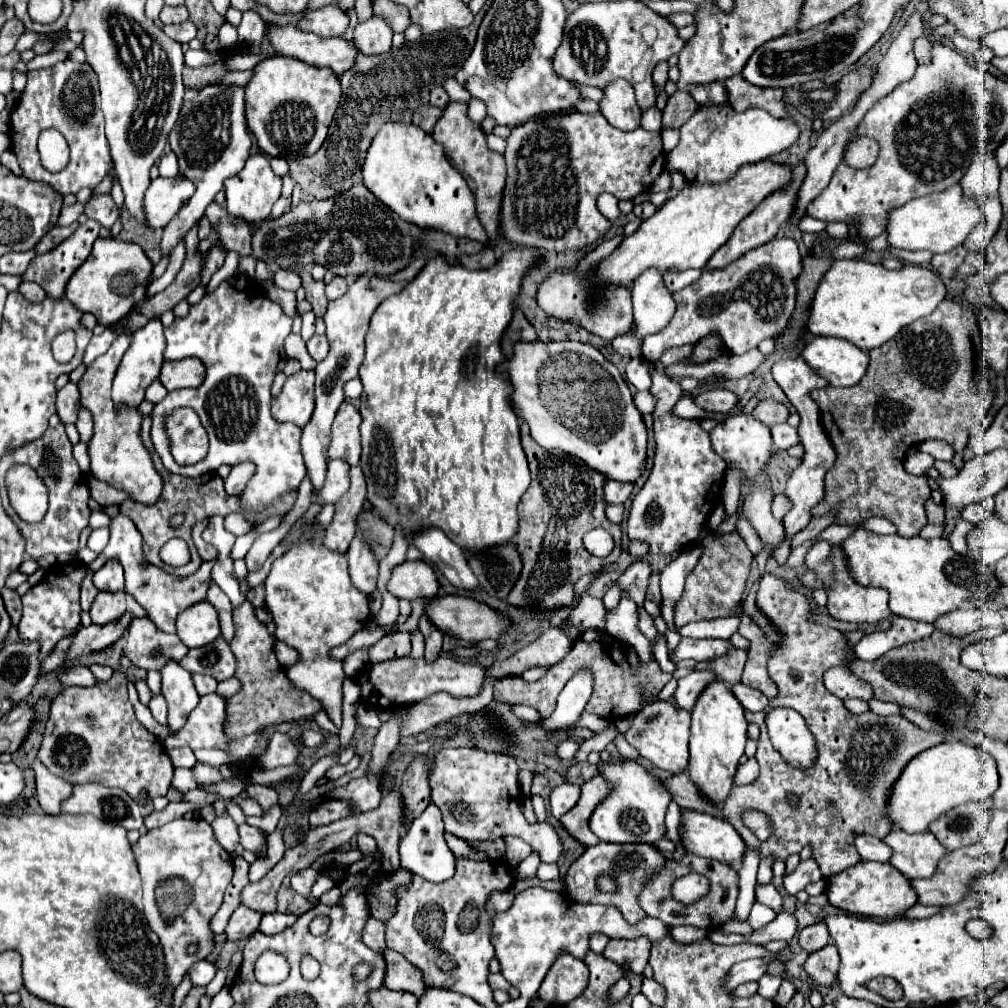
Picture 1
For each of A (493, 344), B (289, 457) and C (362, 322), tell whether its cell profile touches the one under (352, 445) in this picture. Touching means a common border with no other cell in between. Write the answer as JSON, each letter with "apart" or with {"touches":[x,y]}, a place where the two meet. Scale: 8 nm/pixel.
{"A":{"touches":[360,435]},"B":"apart","C":{"touches":[331,428]}}

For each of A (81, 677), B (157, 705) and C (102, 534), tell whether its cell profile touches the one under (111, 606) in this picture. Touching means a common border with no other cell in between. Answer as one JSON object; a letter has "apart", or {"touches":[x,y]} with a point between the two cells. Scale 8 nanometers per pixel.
{"A":"apart","B":"apart","C":"apart"}

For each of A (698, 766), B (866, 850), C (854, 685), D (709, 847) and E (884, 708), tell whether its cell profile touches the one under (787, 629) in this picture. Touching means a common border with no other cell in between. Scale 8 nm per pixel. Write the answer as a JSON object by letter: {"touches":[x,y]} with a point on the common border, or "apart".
{"A":{"touches":[727,796]},"B":{"touches":[862,834]},"C":{"touches":[825,686]},"D":{"touches":[736,830]},"E":{"touches":[884,714]}}

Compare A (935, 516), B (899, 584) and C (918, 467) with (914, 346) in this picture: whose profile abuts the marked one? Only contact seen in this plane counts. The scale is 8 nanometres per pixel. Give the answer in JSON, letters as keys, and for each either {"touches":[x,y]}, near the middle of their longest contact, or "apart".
{"A":{"touches":[925,510]},"B":{"touches":[907,537]},"C":{"touches":[906,471]}}

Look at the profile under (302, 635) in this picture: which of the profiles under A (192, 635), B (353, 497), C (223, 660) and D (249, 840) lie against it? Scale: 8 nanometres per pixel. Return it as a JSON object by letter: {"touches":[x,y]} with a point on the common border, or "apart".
{"A":"apart","B":{"touches":[327,546]},"C":"apart","D":"apart"}

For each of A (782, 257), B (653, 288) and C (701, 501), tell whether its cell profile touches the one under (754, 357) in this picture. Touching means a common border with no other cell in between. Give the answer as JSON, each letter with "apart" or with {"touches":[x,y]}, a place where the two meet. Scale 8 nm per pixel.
{"A":{"touches":[741,354]},"B":"apart","C":{"touches":[669,376]}}

